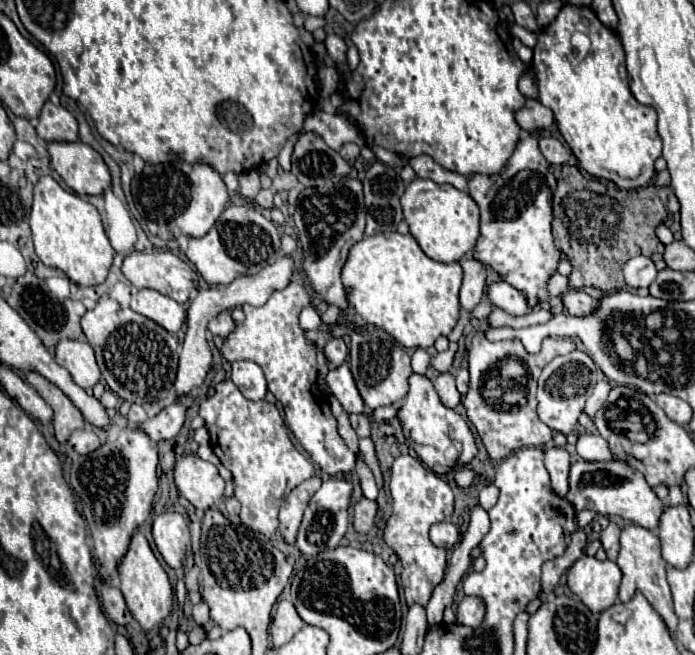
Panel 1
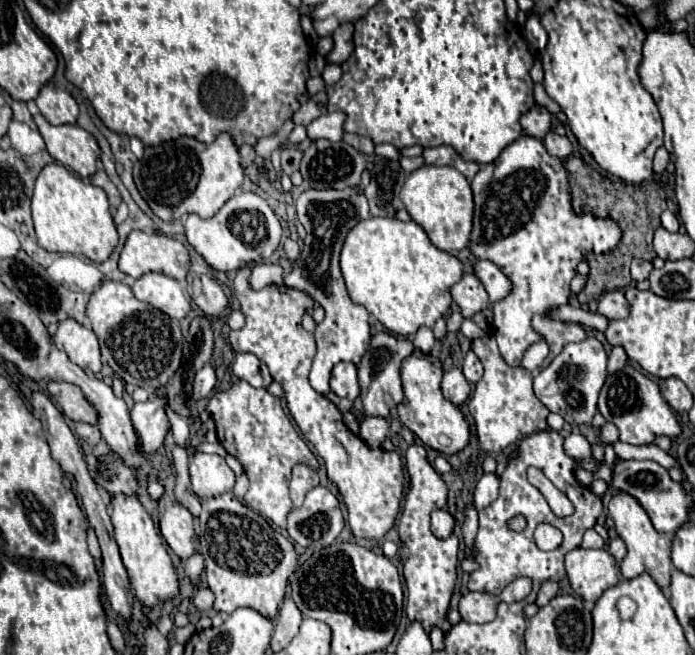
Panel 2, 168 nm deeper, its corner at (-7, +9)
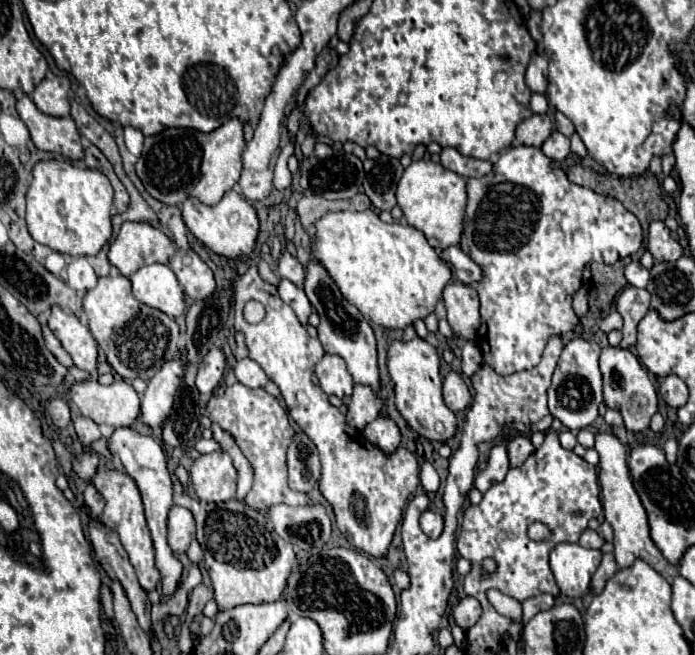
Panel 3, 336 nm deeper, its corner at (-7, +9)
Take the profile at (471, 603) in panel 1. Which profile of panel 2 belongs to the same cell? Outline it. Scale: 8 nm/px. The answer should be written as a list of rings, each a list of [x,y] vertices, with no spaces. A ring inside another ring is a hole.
[[[465,593],[459,601],[459,613],[467,623],[489,623],[497,615],[499,597],[491,593]]]

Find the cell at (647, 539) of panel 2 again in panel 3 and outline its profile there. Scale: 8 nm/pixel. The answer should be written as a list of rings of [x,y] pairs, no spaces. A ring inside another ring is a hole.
[[[599,431],[595,433],[595,451],[599,453],[599,463],[597,463],[597,477],[599,477],[599,487],[601,487],[601,503],[603,503],[603,513],[605,513],[605,521],[613,527],[613,555],[617,565],[629,567],[635,559],[643,559],[647,561],[655,571],[663,571],[667,561],[665,557],[661,557],[659,549],[653,545],[651,537],[649,537],[649,521],[647,521],[647,513],[639,501],[637,491],[633,489],[631,483],[631,473],[627,467],[627,447],[611,433]]]

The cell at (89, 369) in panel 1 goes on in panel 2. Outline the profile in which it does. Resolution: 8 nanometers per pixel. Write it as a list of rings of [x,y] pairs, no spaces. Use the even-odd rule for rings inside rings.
[[[61,321],[53,339],[55,345],[65,351],[73,363],[93,373],[101,371],[99,341],[91,329],[85,329],[77,321]]]

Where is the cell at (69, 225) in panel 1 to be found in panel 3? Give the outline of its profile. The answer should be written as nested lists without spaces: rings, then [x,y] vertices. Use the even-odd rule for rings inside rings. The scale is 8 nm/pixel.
[[[57,159],[37,161],[31,175],[25,211],[29,235],[61,255],[97,255],[113,233],[113,187],[109,179],[97,169],[77,167],[71,161]]]

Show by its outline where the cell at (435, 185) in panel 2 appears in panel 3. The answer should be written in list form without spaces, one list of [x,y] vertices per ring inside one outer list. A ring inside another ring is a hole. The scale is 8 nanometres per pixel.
[[[413,161],[399,179],[397,185],[397,205],[401,207],[407,223],[419,229],[433,249],[447,249],[459,245],[461,239],[461,221],[465,215],[467,193],[465,179],[439,163],[433,161]]]

